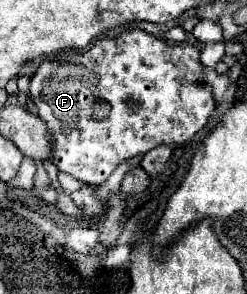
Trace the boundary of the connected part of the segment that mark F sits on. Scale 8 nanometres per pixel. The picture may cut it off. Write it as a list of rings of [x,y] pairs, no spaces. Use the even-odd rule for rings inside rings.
[[[131,28],[131,32],[123,32],[117,38],[101,38],[95,40],[93,46],[89,50],[63,50],[57,52],[55,56],[47,58],[41,62],[41,66],[37,68],[35,76],[29,82],[29,96],[37,108],[37,116],[47,124],[47,130],[51,134],[51,162],[57,166],[59,172],[67,172],[71,176],[75,176],[77,180],[91,184],[91,186],[99,186],[107,180],[107,176],[125,160],[137,156],[137,154],[145,154],[151,148],[155,148],[157,144],[171,144],[171,146],[181,146],[187,140],[191,140],[209,120],[213,108],[215,108],[215,100],[211,94],[211,86],[207,86],[201,78],[201,62],[199,62],[199,48],[193,44],[179,44],[179,46],[167,46],[163,40],[155,38],[153,34],[143,32],[141,28]]]

